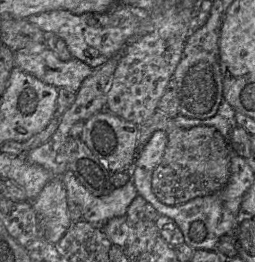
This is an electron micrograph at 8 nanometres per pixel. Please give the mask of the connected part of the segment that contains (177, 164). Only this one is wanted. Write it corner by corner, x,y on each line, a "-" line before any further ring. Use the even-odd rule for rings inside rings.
157,109
138,129
137,153
155,131
163,130
167,134
162,160
152,174
152,190
160,202
166,205
184,204
196,197
213,194
227,184
230,177
229,144
214,127
180,128
175,125
173,118

